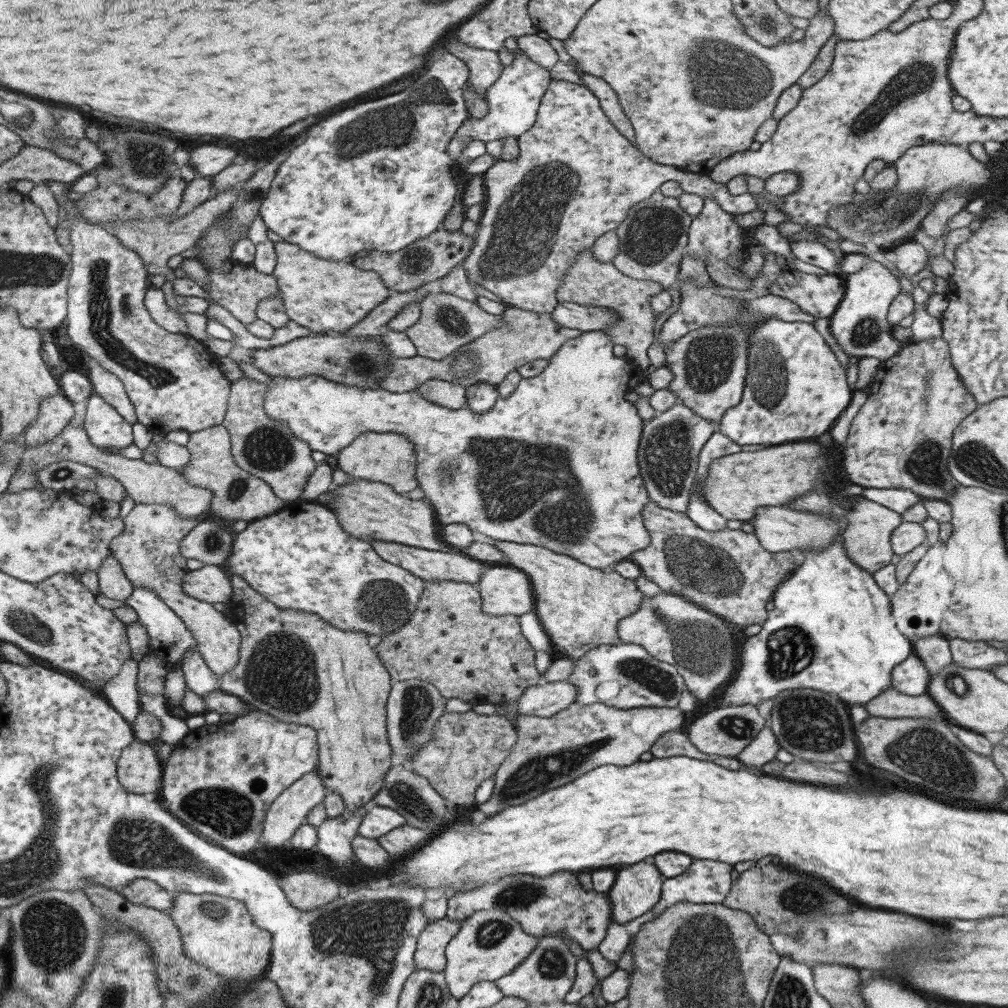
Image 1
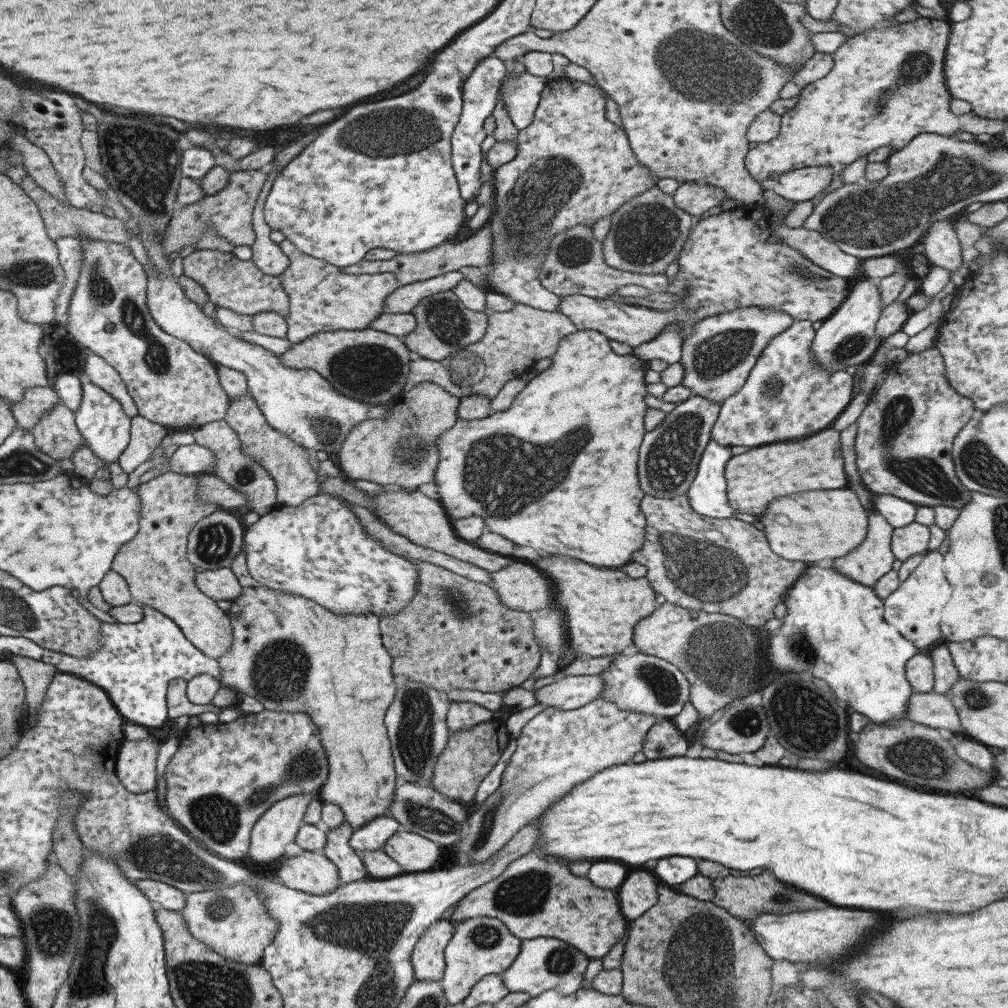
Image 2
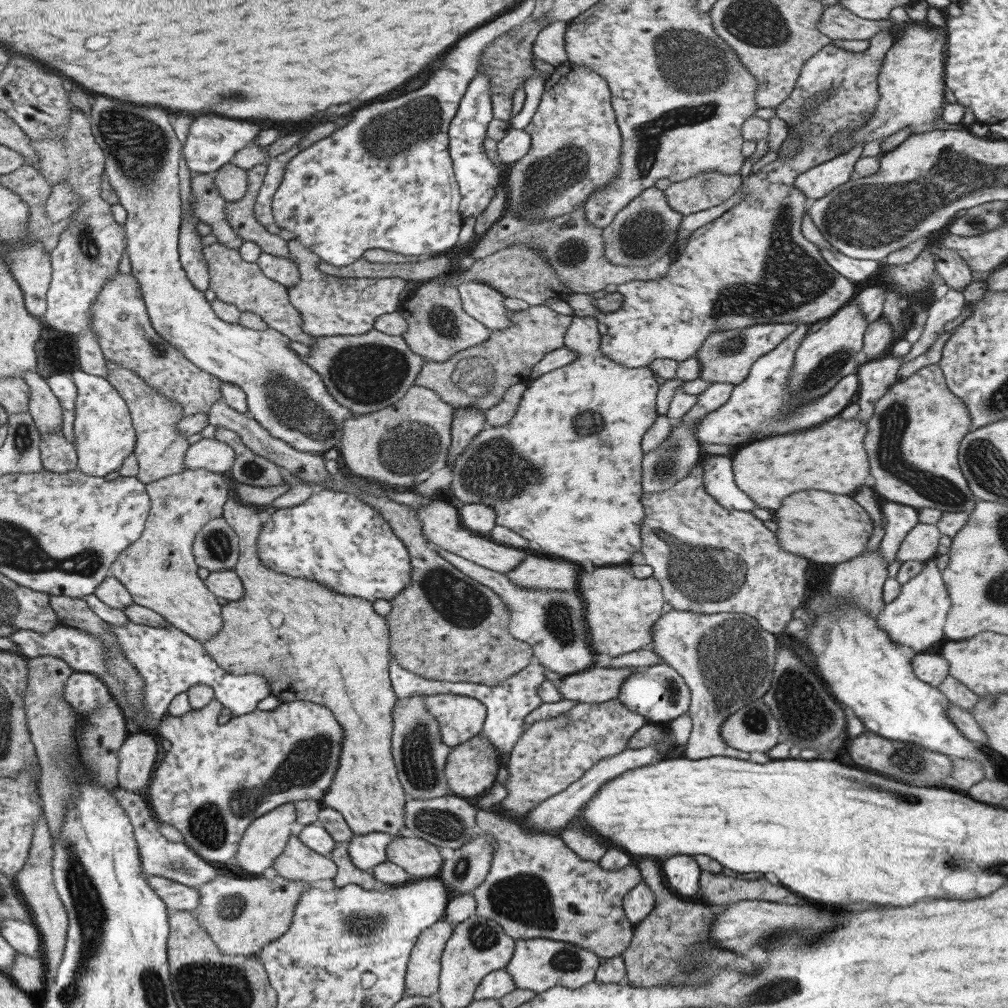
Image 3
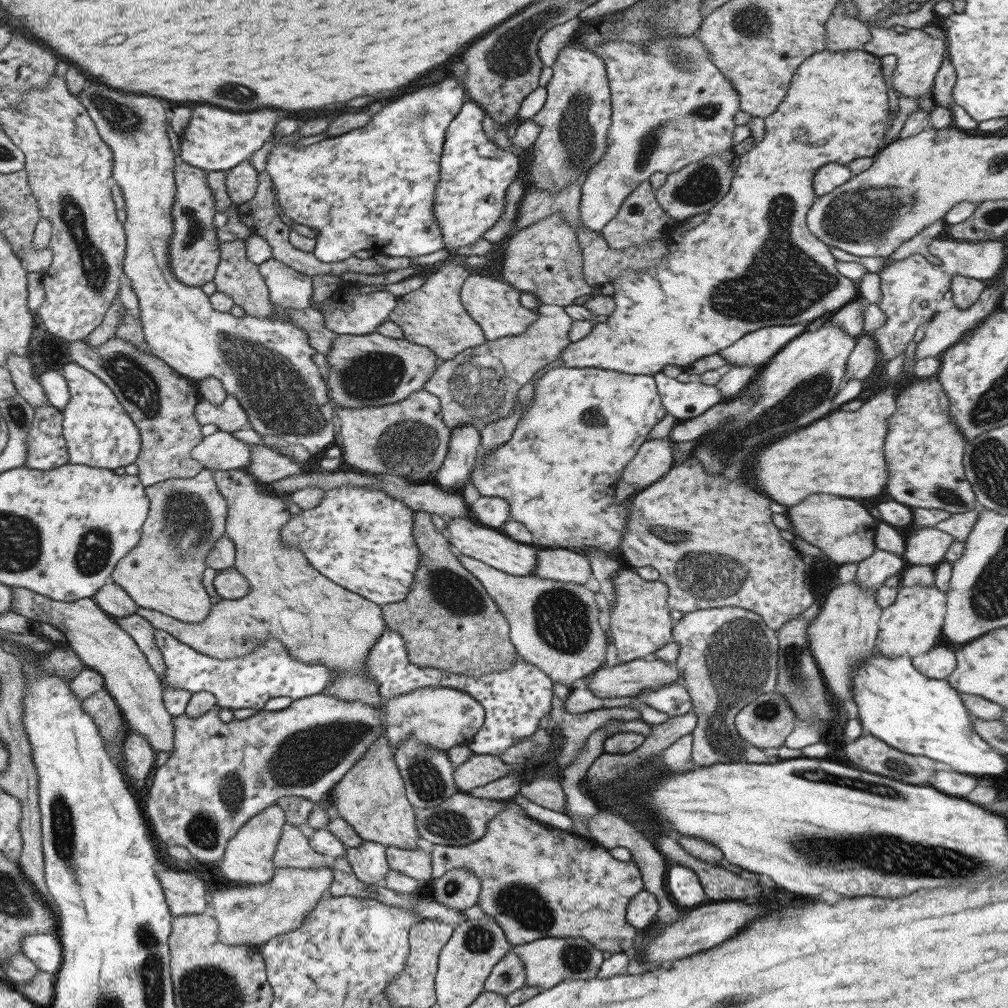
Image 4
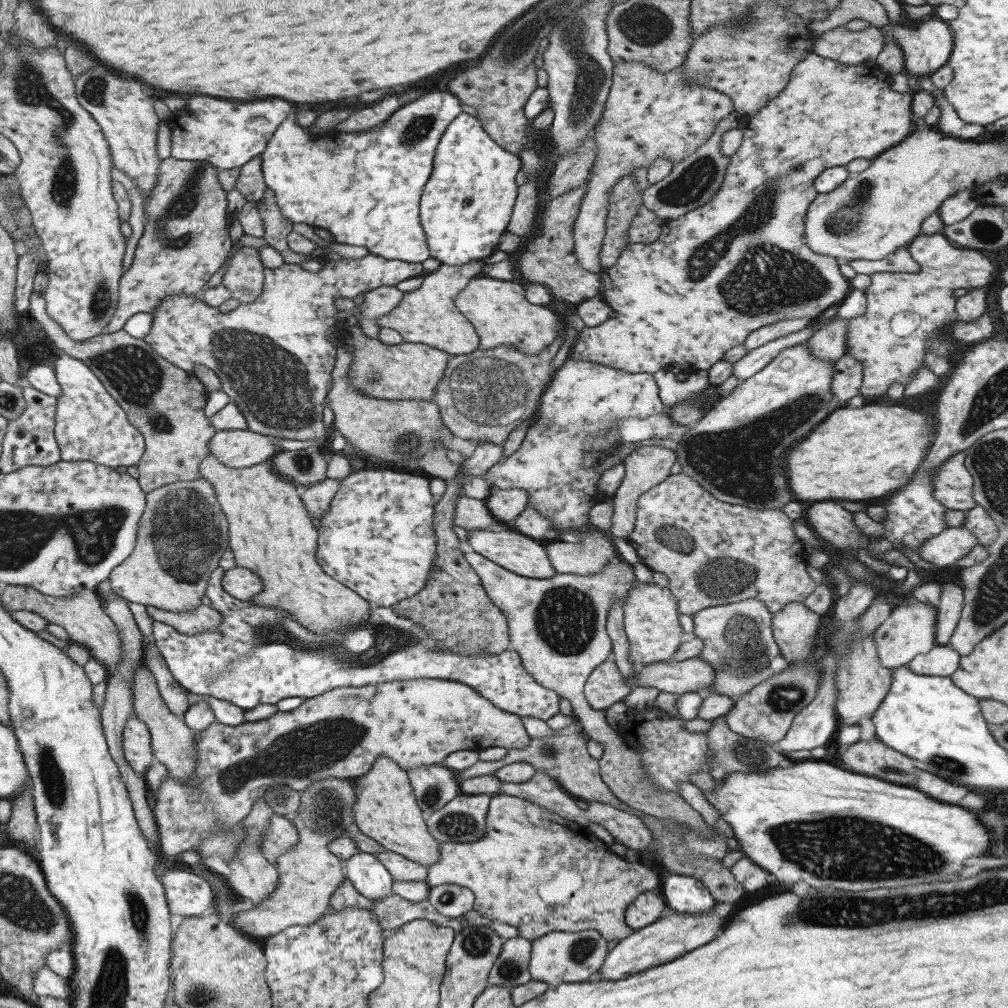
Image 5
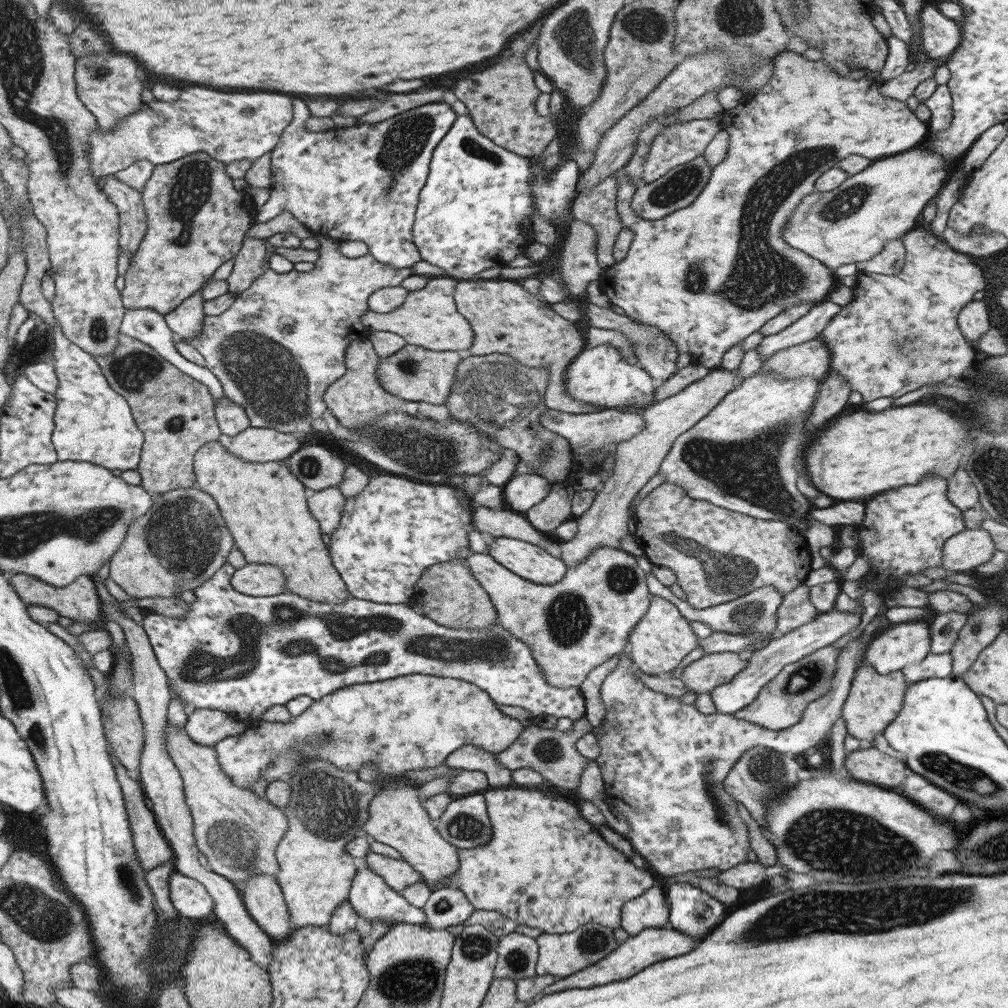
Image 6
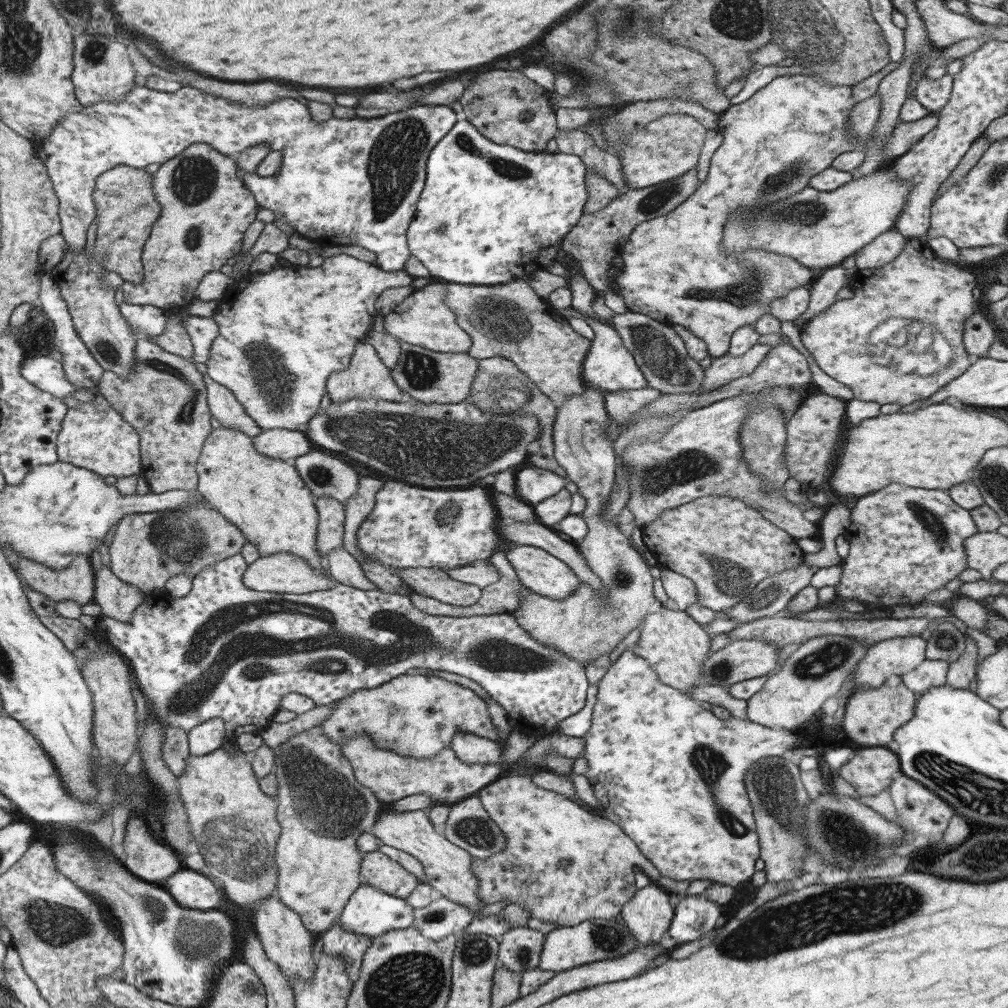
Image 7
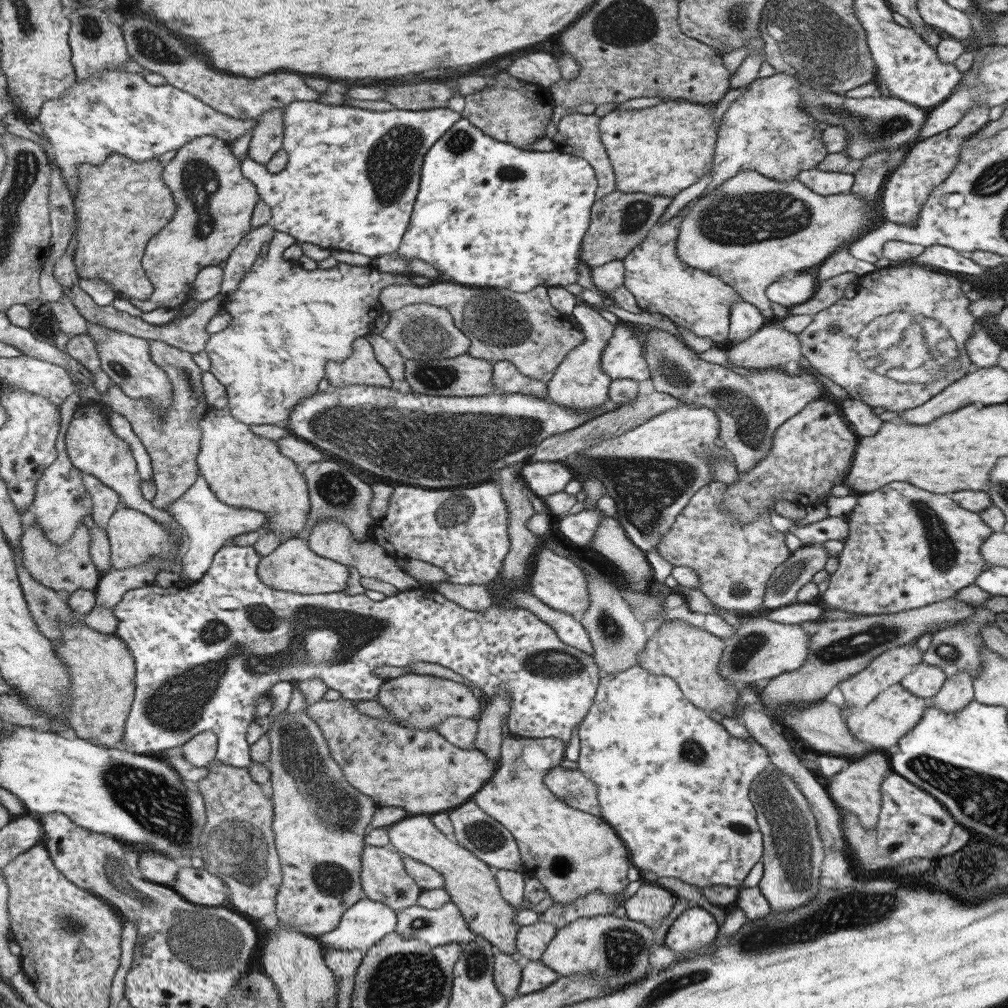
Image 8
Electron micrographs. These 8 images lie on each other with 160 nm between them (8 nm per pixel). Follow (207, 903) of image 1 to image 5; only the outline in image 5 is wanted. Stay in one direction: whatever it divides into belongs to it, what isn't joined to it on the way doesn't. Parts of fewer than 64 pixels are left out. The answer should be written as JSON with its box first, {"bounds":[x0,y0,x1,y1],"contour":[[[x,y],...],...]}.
{"bounds":[229,779,355,939],"contour":[[[322,779],[300,792],[297,816],[293,820],[299,838],[295,846],[277,857],[274,864],[276,888],[250,910],[235,912],[229,921],[232,927],[251,939],[267,938],[285,928],[311,924],[325,912],[331,893],[345,880],[341,862],[327,850],[326,844],[334,838],[345,837],[347,831],[355,830],[353,786],[353,780],[349,779]]]}

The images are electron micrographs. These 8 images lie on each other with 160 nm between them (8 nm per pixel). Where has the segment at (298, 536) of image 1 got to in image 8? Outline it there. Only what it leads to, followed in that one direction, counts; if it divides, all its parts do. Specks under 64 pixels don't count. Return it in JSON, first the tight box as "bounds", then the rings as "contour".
{"bounds":[371,480,510,585],"contour":[[[492,480],[445,489],[396,484],[388,496],[385,514],[373,525],[371,540],[397,560],[420,560],[439,567],[447,574],[450,583],[487,585],[498,577],[510,547],[507,521],[506,504],[501,498],[499,485]]]}

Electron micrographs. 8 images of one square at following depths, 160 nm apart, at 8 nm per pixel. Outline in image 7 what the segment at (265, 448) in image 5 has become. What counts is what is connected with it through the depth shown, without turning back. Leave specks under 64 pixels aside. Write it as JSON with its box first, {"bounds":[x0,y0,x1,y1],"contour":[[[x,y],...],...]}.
{"bounds":[251,430,313,461],"contour":[[[261,430],[251,440],[259,454],[277,460],[292,461],[296,456],[313,451],[305,434],[295,430]]]}

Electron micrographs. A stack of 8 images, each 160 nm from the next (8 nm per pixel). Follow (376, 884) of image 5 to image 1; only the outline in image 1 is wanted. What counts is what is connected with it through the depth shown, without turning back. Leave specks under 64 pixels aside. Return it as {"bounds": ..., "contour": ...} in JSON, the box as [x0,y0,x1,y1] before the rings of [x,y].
{"bounds":[357,805,405,839],"contour":[[[372,805],[359,823],[357,833],[363,838],[376,839],[393,828],[405,824],[405,818],[399,816],[395,810]]]}

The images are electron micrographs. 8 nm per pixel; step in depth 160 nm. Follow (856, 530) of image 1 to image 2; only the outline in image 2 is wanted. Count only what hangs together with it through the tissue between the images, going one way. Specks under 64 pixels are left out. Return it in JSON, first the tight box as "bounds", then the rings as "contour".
{"bounds":[832,513,894,587],"contour":[[[879,513],[868,514],[867,528],[861,544],[832,559],[832,566],[843,576],[871,587],[891,570],[890,536],[894,528]]]}

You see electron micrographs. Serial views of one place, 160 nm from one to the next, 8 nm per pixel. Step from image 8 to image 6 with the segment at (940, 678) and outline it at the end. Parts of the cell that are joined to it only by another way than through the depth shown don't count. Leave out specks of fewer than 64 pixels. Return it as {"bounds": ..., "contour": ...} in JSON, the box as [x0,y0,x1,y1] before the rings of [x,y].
{"bounds":[900,652,952,683],"contour":[[[948,652],[941,654],[927,653],[927,656],[921,662],[905,665],[900,671],[903,673],[906,683],[949,677],[952,672],[952,656]]]}

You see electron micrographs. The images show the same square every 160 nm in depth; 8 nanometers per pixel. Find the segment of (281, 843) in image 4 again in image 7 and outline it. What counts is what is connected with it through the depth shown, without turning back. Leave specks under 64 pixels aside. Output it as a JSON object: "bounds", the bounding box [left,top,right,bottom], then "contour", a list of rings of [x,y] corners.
{"bounds":[176,748,280,910],"contour":[[[221,748],[205,756],[189,755],[183,772],[176,778],[176,785],[190,824],[190,832],[204,858],[205,865],[197,870],[198,874],[211,878],[227,900],[239,904],[241,908],[254,910],[257,902],[275,893],[277,886],[274,846],[280,835],[280,824],[275,820],[275,797],[266,795],[259,788],[245,754],[233,757]]]}

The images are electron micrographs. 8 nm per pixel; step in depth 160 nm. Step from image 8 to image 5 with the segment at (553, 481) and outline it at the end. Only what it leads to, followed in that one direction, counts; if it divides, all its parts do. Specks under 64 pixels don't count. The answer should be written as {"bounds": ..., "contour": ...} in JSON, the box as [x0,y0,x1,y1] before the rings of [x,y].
{"bounds":[483,488,527,523],"contour":[[[509,488],[493,490],[483,501],[495,520],[508,523],[525,508],[527,499],[524,490]]]}

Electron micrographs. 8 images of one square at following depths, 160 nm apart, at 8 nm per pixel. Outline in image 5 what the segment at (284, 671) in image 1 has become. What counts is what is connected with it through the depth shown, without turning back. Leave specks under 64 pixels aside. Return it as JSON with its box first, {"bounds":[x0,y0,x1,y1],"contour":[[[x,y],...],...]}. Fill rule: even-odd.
{"bounds":[146,455,439,868],"contour":[[[212,455],[203,457],[199,463],[199,476],[211,483],[216,501],[228,524],[228,549],[232,552],[235,567],[253,572],[261,580],[261,590],[250,598],[250,602],[268,608],[282,608],[303,628],[314,634],[330,630],[346,630],[362,626],[368,618],[370,603],[355,594],[350,588],[327,576],[315,560],[317,548],[316,521],[305,510],[295,485],[277,475],[267,461],[247,468],[229,468]],[[200,604],[193,610],[186,612],[169,612],[153,606],[146,606],[146,613],[163,624],[169,625],[181,634],[201,634],[204,630],[218,628],[218,624],[225,618],[222,618],[219,611],[210,606]],[[383,756],[373,762],[373,768],[365,772],[365,775],[353,778],[353,782],[355,830],[368,836],[385,850],[393,851],[427,868],[437,862],[439,842],[428,833],[405,771]]]}

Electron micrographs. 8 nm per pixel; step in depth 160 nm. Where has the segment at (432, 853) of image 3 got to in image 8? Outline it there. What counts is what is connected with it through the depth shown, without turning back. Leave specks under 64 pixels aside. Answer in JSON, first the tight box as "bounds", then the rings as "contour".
{"bounds":[360,846,421,912],"contour":[[[391,846],[363,847],[360,856],[360,886],[362,896],[390,906],[395,912],[416,904],[421,888],[405,873],[400,853]]]}

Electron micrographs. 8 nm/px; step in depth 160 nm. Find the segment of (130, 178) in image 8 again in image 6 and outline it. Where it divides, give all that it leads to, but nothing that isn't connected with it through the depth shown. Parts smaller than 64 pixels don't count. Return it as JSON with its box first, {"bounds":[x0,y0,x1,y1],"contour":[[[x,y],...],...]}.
{"bounds":[102,175,146,263],"contour":[[[106,175],[102,191],[118,210],[118,247],[129,252],[129,263],[146,229],[146,216],[140,193],[125,183]]]}

